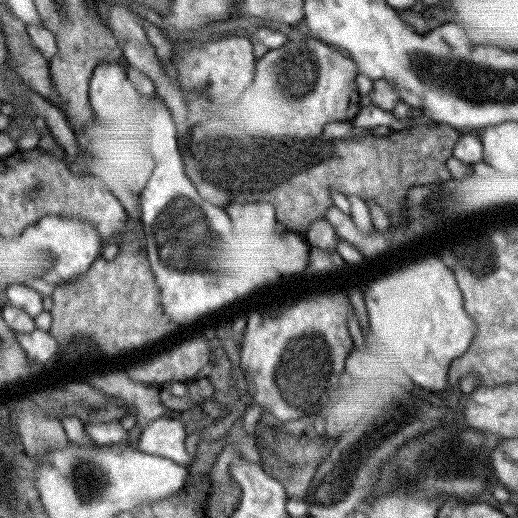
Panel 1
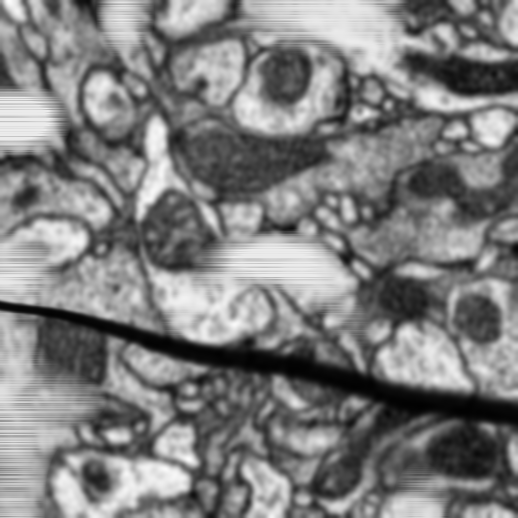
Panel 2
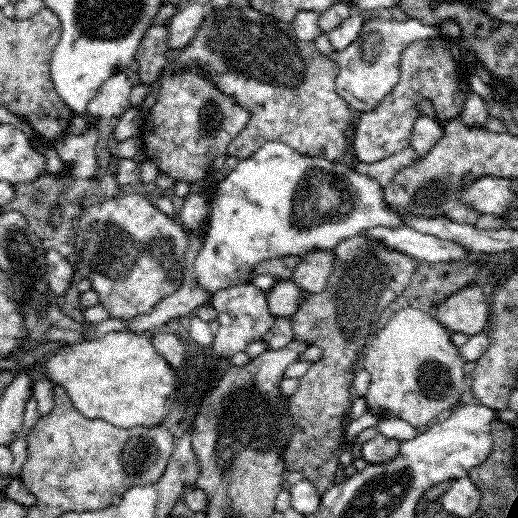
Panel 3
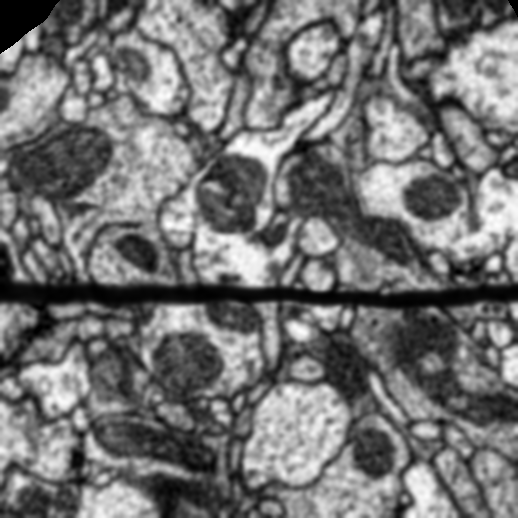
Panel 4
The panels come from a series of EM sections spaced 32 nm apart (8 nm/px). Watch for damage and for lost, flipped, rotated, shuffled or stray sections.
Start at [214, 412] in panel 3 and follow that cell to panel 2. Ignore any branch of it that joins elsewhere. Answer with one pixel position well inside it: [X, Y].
[443, 208]

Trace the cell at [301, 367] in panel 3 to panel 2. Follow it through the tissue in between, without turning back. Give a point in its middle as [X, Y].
[349, 209]

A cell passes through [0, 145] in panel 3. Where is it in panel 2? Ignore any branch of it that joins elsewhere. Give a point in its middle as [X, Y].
[271, 496]

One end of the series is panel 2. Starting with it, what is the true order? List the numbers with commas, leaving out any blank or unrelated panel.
2, 1, 4, 3

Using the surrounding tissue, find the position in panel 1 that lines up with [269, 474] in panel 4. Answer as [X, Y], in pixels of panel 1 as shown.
[440, 364]

